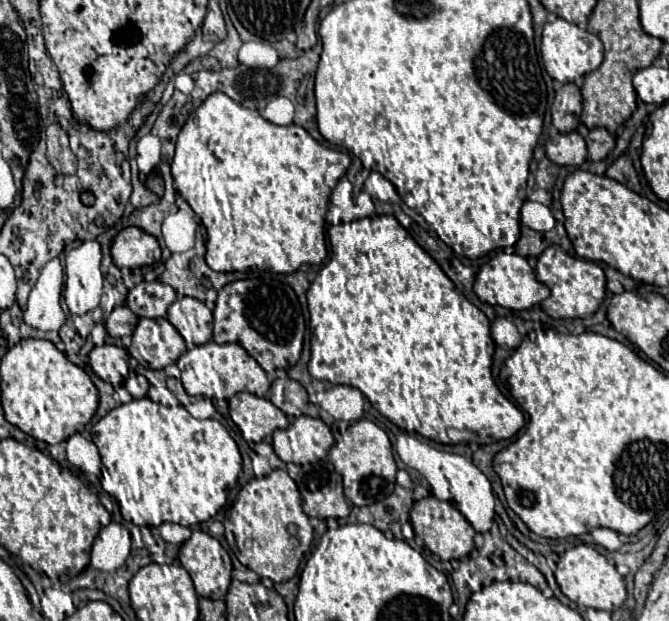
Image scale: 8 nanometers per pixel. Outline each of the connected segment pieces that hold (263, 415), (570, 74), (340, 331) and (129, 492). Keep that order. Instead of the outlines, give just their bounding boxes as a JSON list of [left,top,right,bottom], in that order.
[[229,393,289,443],[541,17,603,83],[307,215,525,443],[91,397,241,527]]

